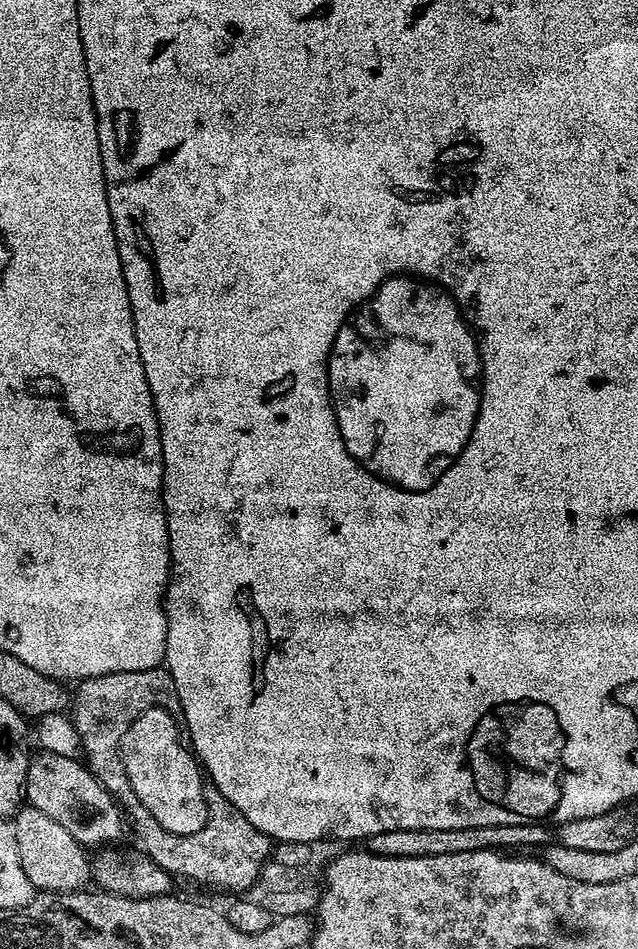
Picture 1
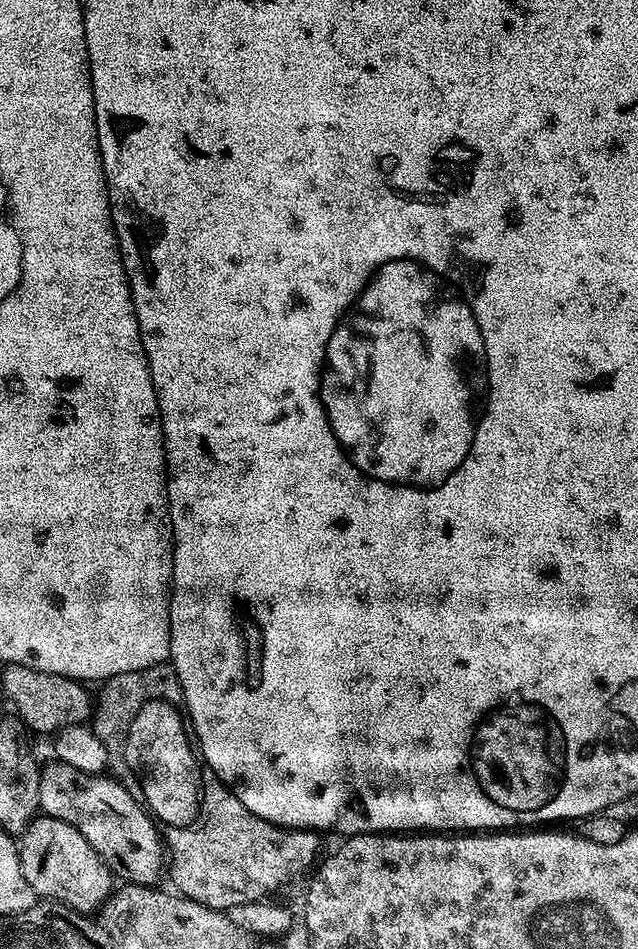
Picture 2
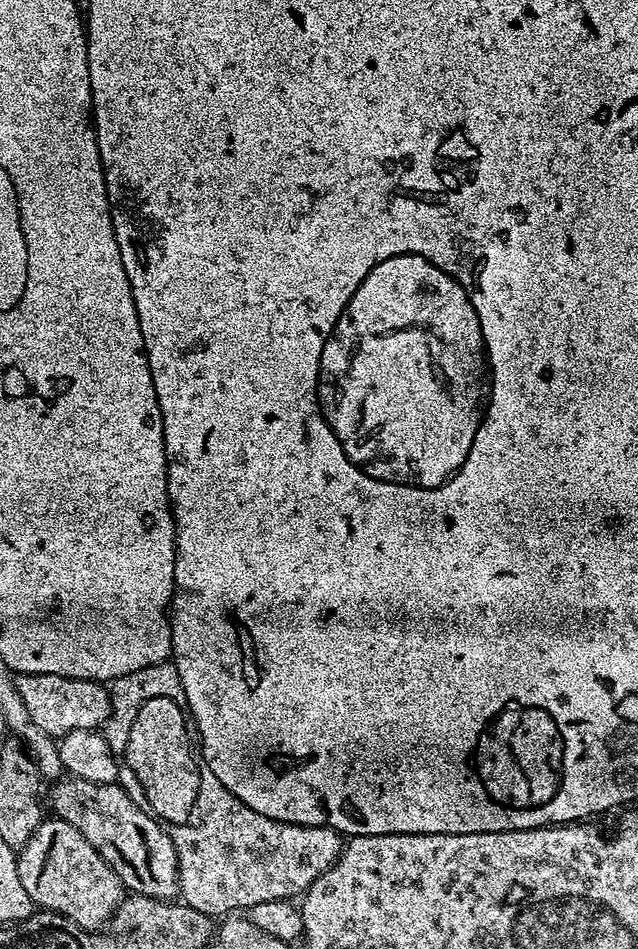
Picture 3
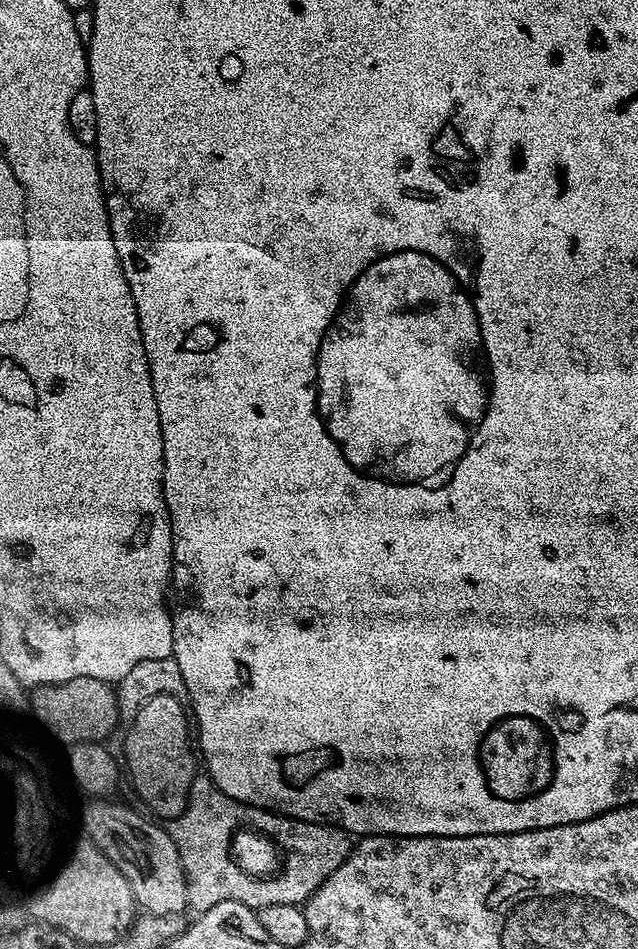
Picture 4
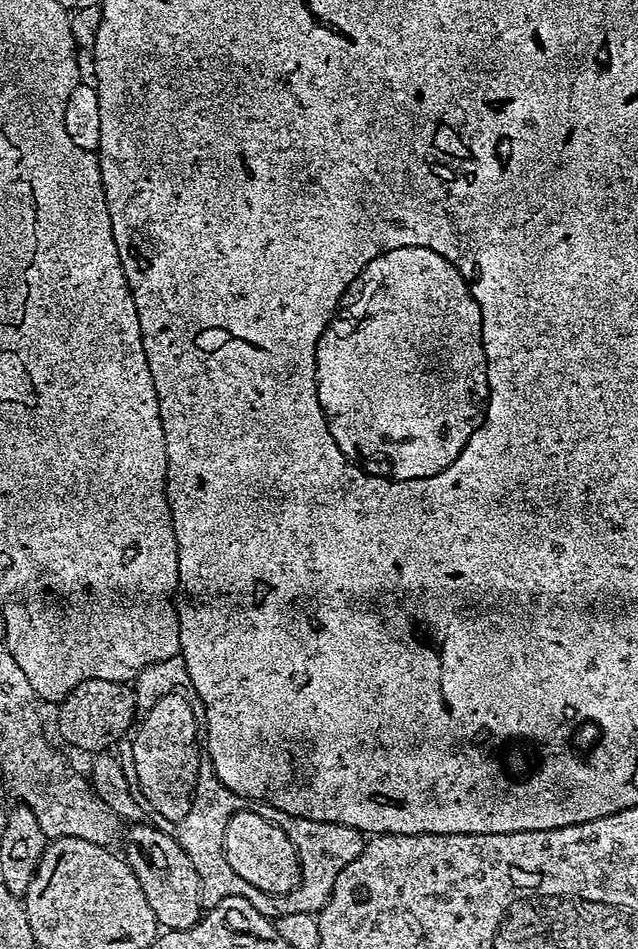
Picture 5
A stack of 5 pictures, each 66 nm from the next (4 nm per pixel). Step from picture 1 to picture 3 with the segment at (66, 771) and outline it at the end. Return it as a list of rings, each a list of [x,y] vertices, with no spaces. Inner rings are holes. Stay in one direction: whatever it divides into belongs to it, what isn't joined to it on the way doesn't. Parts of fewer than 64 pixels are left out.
[[[66,776],[51,786],[51,813],[74,826],[98,850],[129,893],[155,900],[172,900],[179,893],[176,847],[167,829],[149,811],[141,809],[119,783],[98,784]]]

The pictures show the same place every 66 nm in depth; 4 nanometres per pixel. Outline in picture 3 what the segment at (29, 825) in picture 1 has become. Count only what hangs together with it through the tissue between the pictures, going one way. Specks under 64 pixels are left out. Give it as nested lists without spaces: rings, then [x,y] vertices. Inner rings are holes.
[[[41,819],[38,830],[30,834],[30,842],[19,849],[18,878],[22,878],[22,886],[37,909],[62,914],[80,928],[103,929],[126,895],[124,883],[74,826],[49,819]]]

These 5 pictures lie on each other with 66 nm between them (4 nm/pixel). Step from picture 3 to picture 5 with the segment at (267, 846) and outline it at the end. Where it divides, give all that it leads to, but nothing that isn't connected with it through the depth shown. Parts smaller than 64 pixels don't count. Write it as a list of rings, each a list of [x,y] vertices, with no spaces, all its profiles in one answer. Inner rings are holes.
[[[201,759],[197,770],[197,780],[194,789],[192,808],[178,823],[175,829],[175,840],[181,844],[182,850],[194,862],[194,870],[198,870],[200,889],[205,905],[211,906],[222,902],[222,898],[237,896],[246,898],[260,911],[262,916],[275,918],[286,914],[299,912],[319,913],[324,903],[329,900],[334,890],[334,882],[358,854],[362,854],[365,833],[357,828],[342,826],[334,822],[318,822],[301,816],[286,814],[286,810],[278,810],[274,806],[264,804],[263,816],[272,824],[278,825],[289,836],[290,842],[300,855],[300,882],[291,892],[284,896],[272,896],[268,892],[260,892],[258,886],[250,886],[250,882],[243,875],[236,873],[233,861],[226,854],[224,839],[226,838],[227,824],[231,816],[242,808],[242,797],[234,790],[230,790],[216,776],[212,761]],[[177,830],[177,831],[176,831]]]

